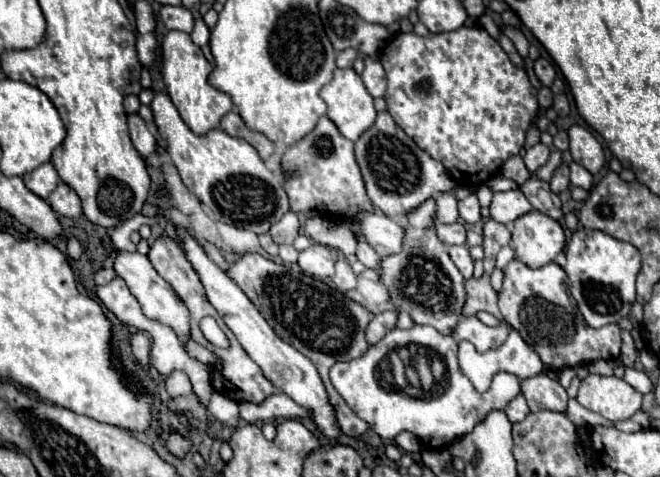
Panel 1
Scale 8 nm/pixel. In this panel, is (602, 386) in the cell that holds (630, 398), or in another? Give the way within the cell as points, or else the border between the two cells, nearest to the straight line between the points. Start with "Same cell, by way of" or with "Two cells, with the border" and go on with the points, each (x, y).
Same cell, by way of (614, 395)

